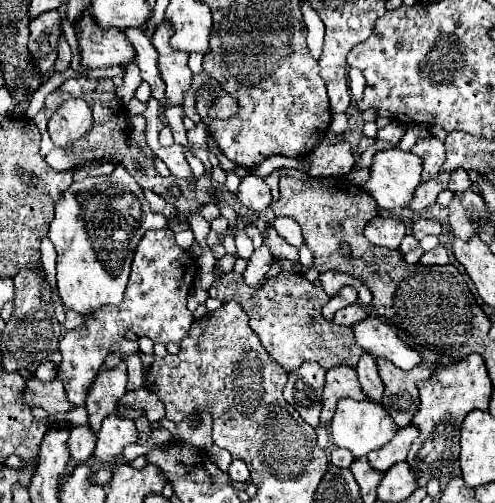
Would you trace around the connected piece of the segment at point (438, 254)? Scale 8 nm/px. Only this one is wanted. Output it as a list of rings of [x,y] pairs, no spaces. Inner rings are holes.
[[[437,245],[435,249],[423,253],[421,259],[419,259],[419,263],[421,263],[421,265],[447,265],[447,263],[449,263],[447,247],[445,247],[445,245]]]

